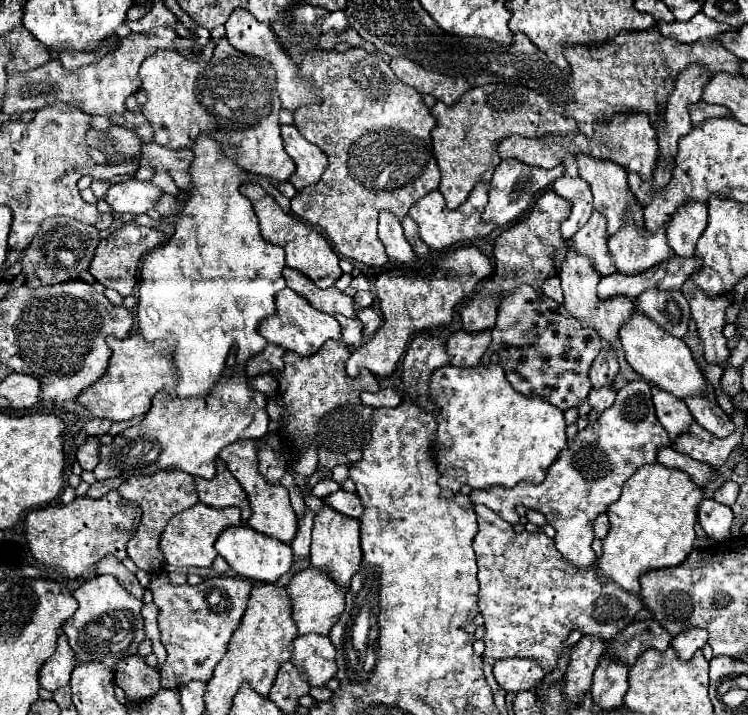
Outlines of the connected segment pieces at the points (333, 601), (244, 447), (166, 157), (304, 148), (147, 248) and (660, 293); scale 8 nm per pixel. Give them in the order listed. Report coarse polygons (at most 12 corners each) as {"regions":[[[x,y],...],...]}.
{"regions":[[[325,570],[297,572],[287,592],[299,634],[327,636],[345,588]],[[255,440],[219,454],[251,502],[247,524],[289,544],[289,492],[257,470]],[[155,142],[143,144],[137,166],[149,164],[167,172],[179,190],[189,190],[189,148],[169,150]],[[281,126],[285,152],[297,170],[289,182],[301,190],[327,168],[323,150],[295,126]],[[123,224],[95,248],[89,272],[129,296],[161,230]],[[645,290],[637,306],[669,334],[687,334],[681,290]]]}

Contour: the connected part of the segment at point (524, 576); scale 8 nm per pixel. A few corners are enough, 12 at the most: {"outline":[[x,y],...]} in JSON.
{"outline":[[475,506],[485,658],[557,666],[645,606]]}

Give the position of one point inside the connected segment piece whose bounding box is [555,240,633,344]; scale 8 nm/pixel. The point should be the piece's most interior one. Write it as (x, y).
(578, 279)

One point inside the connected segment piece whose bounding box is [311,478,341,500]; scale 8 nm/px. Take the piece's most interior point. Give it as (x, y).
(324, 487)

